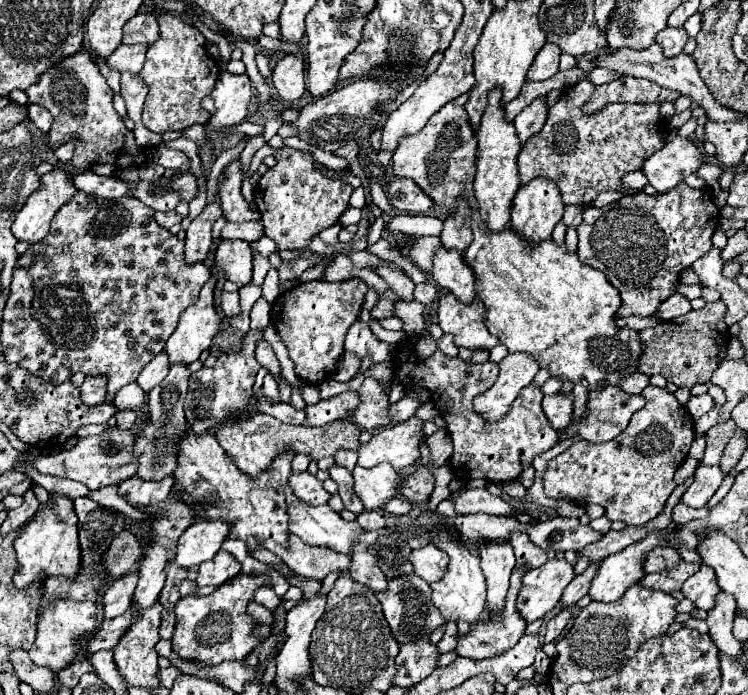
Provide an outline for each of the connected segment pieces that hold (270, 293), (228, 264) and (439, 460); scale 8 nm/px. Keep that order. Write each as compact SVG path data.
M270 269L262 285L262 296L270 304L273 304L280 294L278 271Z
M223 240L215 252L215 266L223 270L227 280L245 286L251 282L251 248L243 240Z
M445 428L437 430L435 434L431 434L427 438L427 444L431 448L431 460L429 460L429 464L443 466L449 462L451 454L453 454L453 444Z

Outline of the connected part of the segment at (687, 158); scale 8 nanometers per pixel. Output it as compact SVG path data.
M677 136L673 142L667 142L663 150L657 150L651 158L647 158L641 170L647 174L649 184L657 192L669 192L703 164L705 154L701 148L687 138Z

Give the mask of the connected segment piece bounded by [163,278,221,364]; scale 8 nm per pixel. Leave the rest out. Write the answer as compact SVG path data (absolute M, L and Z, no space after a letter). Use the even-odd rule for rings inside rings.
M211 278L201 288L199 300L181 314L179 326L163 350L167 352L169 364L191 364L201 356L203 350L211 346L211 340L217 334L221 322L213 306L213 286L215 278Z

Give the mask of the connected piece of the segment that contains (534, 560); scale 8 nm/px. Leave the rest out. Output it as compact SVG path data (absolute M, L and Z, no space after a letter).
M513 534L511 536L511 544L515 550L515 558L517 558L517 566L527 564L529 568L537 568L547 560L547 552L539 550L535 544L531 544L531 540L527 538L527 534Z

